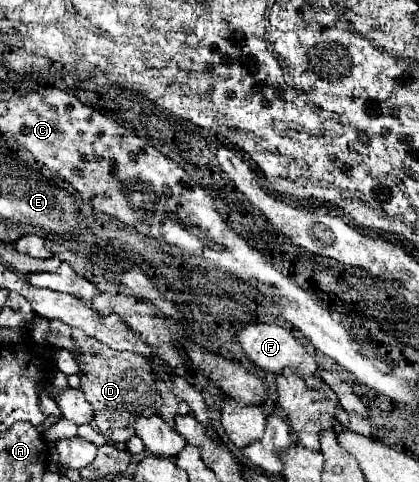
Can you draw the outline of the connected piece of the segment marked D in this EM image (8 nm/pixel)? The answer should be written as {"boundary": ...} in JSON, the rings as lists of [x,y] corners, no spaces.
{"boundary":[[[73,328],[73,342],[81,350],[81,390],[95,410],[93,420],[99,432],[111,442],[127,442],[135,434],[135,420],[141,416],[153,416],[163,402],[155,388],[155,374],[149,360],[133,352],[115,352],[77,328]]]}

